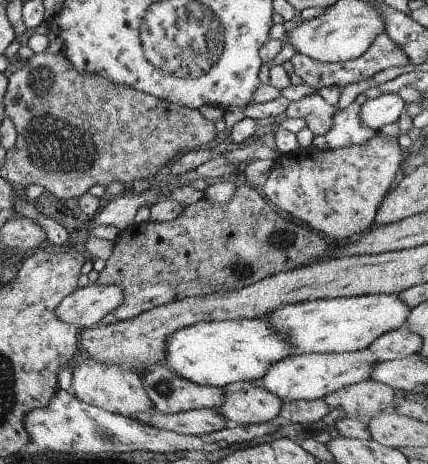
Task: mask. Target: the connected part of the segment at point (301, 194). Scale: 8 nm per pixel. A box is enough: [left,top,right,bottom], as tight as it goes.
[262,133,404,242]

